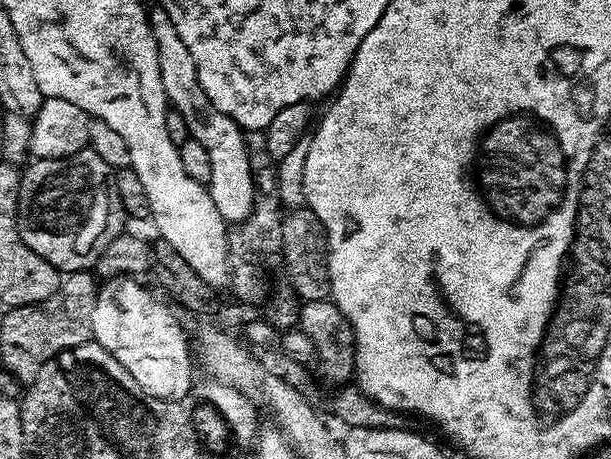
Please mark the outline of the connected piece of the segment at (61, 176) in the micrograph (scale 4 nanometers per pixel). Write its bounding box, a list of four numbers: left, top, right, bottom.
[19,146,126,274]

